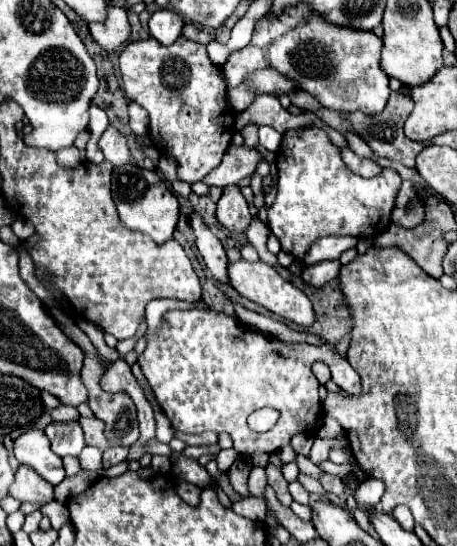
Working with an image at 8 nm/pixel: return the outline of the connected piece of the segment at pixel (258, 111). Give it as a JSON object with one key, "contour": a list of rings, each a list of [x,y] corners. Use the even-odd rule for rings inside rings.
{"contour":[[[261,95],[255,99],[255,103],[245,109],[243,113],[237,113],[235,117],[235,131],[241,132],[241,129],[247,125],[247,123],[255,123],[255,125],[269,125],[273,129],[277,129],[279,133],[285,133],[289,129],[299,129],[299,127],[305,127],[305,125],[319,125],[321,129],[325,129],[331,137],[331,141],[337,145],[337,147],[347,147],[347,139],[327,127],[315,113],[301,113],[301,115],[291,115],[287,109],[281,107],[279,99],[275,95]]]}

